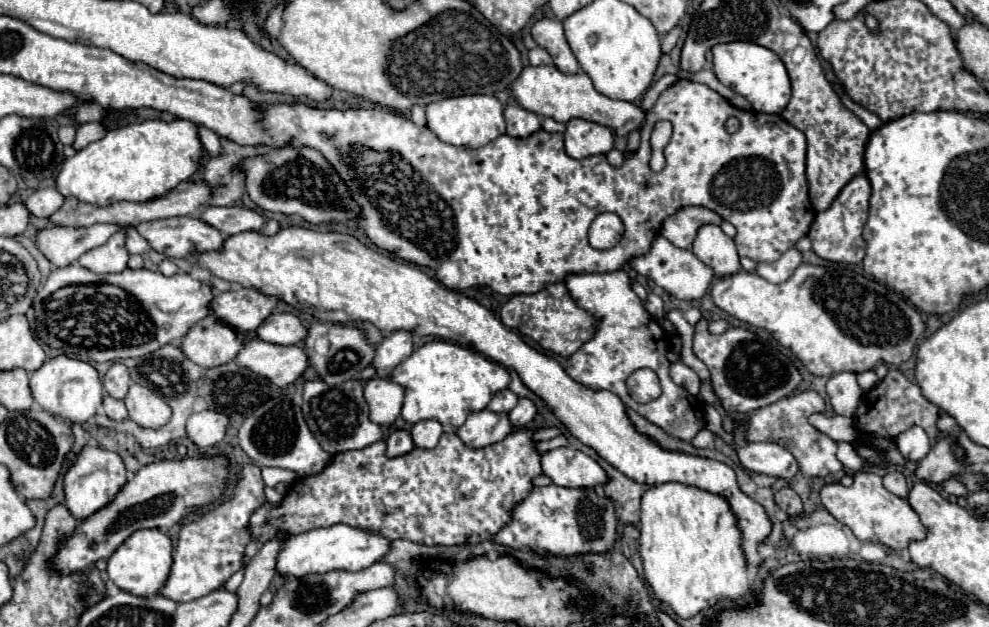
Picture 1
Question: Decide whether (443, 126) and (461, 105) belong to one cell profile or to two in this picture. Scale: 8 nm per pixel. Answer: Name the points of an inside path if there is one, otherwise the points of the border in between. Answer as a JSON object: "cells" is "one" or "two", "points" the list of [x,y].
{"cells":"one","points":[[461,121]]}

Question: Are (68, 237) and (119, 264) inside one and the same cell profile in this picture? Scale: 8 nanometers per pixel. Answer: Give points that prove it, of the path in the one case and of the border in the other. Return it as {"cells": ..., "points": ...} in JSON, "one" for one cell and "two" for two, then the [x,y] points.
{"cells":"two","points":[[77,263],[82,254],[102,246],[116,232],[125,231]]}

